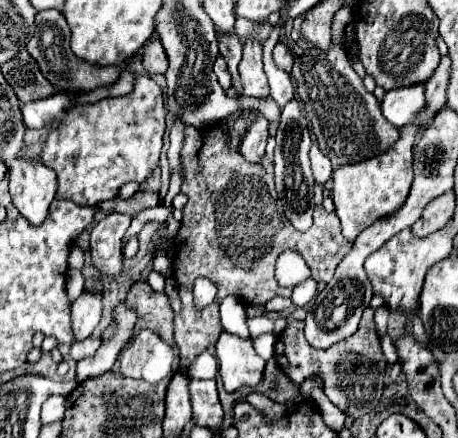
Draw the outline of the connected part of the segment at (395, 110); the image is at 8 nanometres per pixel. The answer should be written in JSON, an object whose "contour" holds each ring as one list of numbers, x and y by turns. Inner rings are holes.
{"contour":[[415,84,385,92,385,98,381,100,381,110,385,112,385,118,395,128,401,128,405,122,409,122,417,112,425,108,423,90,423,84]]}

